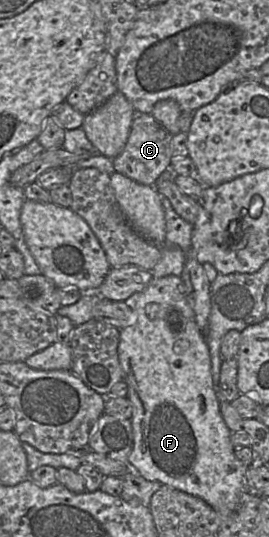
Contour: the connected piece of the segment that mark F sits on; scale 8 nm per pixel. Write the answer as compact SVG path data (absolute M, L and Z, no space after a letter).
M169 275L158 279L152 279L148 286L139 293L137 299L133 299L133 324L120 329L118 344L118 360L123 372L123 380L127 384L127 396L132 406L132 434L133 446L128 456L128 466L141 475L144 479L151 482L159 482L162 485L170 486L179 491L196 496L204 500L215 511L220 514L228 515L238 508L242 494L247 490L245 475L250 466L245 465L234 455L235 448L230 441L231 431L226 426L220 410L219 400L216 396L211 374L211 360L209 347L206 337L199 329L195 321L192 308L187 303L184 296L184 286L180 276Z

